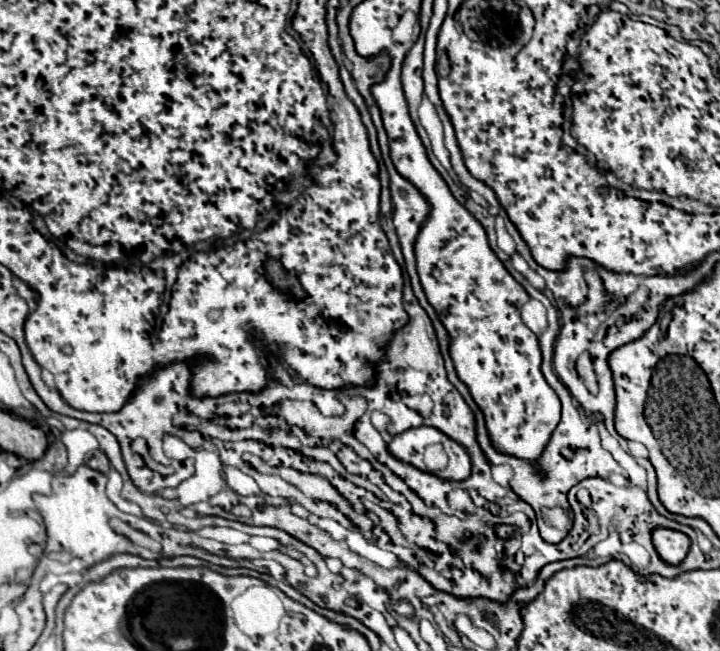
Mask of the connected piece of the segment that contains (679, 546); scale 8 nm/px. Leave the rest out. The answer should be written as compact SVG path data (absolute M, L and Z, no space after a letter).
M658 527L652 533L652 543L658 551L658 555L672 565L678 565L690 547L690 539L688 535L684 535L682 531L674 531L674 529L666 529L666 527Z

